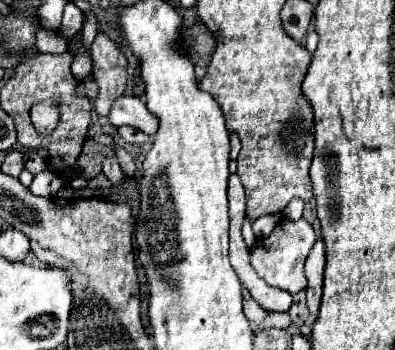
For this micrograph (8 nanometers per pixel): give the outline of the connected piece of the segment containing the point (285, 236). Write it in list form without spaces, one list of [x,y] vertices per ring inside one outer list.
[[[283,220],[275,226],[275,230],[261,240],[255,240],[255,244],[249,248],[249,260],[255,272],[259,274],[261,280],[265,280],[269,286],[281,288],[289,294],[297,294],[307,288],[307,280],[303,274],[303,264],[305,258],[315,242],[315,230],[307,220]]]

